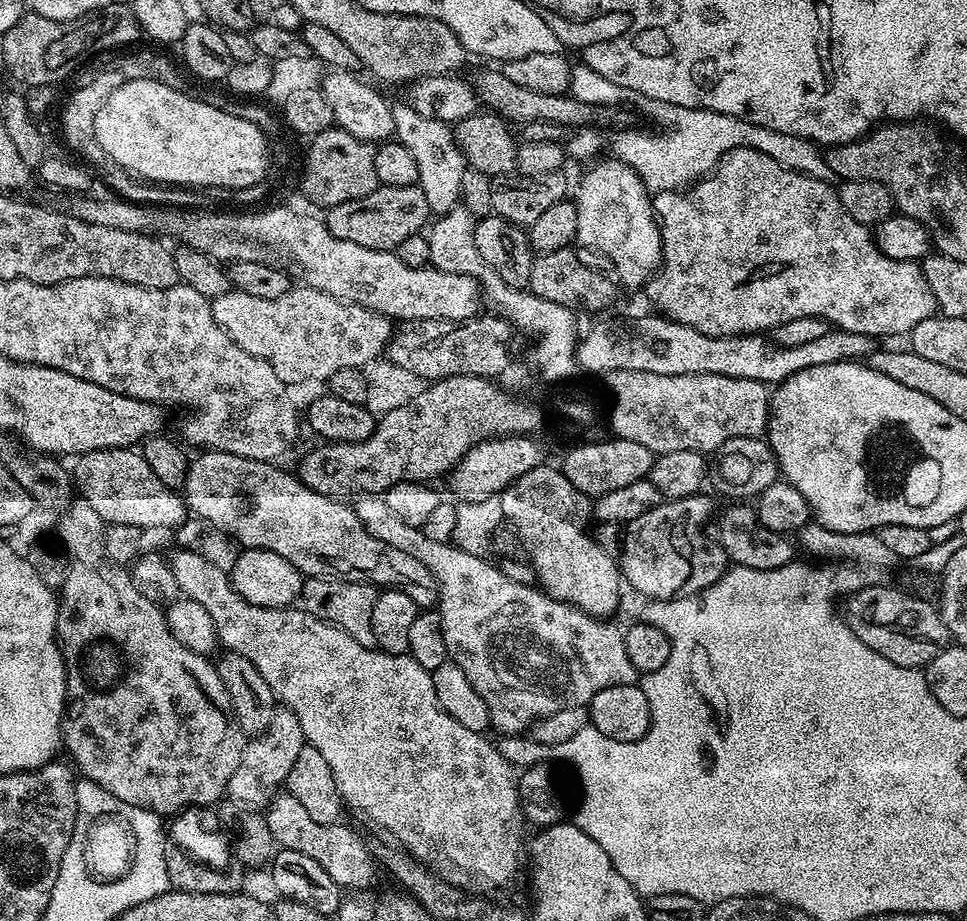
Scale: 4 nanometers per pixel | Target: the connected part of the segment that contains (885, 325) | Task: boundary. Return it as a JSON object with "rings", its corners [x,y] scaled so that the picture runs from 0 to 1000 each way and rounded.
{"rings":[[[785,160],[760,161],[745,172],[745,177],[736,183],[735,188],[697,208],[679,208],[673,214],[676,233],[683,245],[683,276],[685,290],[677,296],[675,303],[668,309],[670,326],[678,330],[677,338],[700,347],[702,352],[714,354],[731,365],[777,365],[790,363],[800,358],[809,350],[817,350],[817,345],[834,345],[835,343],[848,343],[856,349],[857,353],[870,356],[883,363],[901,365],[931,365],[942,362],[953,345],[969,342],[968,325],[962,315],[962,306],[958,306],[956,295],[946,282],[926,282],[919,278],[909,265],[903,249],[897,243],[883,241],[875,228],[871,228],[868,207],[861,201],[831,187],[824,187],[822,181],[810,182],[808,175],[801,168],[787,163]]]}

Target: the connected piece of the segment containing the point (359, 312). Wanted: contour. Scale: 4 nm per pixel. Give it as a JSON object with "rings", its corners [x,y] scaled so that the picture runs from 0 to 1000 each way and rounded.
{"rings":[[[303,311],[296,319],[292,319],[292,324],[262,324],[259,319],[237,315],[218,327],[218,332],[221,350],[234,358],[237,367],[250,376],[254,384],[263,384],[263,389],[279,393],[283,406],[287,406],[287,410],[292,410],[299,419],[319,417],[322,413],[338,415],[341,406],[350,402],[374,401],[376,395],[390,390],[400,379],[407,359],[406,349],[396,339],[385,339],[369,330],[359,330],[357,326],[317,311]]]}

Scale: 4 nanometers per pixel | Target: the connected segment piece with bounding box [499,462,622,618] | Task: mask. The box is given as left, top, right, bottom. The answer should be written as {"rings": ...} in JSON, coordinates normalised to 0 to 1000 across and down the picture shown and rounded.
{"rings":[[[564,502],[552,510],[544,510],[540,519],[516,535],[521,564],[542,587],[546,608],[562,642],[611,669],[636,670],[643,640],[638,605],[627,602],[609,577],[613,544],[602,532],[594,532],[582,510],[570,508],[569,504]]]}

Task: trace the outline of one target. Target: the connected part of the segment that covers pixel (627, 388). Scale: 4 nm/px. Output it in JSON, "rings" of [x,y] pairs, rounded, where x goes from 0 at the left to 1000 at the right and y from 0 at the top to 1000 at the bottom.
{"rings":[[[639,402],[632,405],[633,469],[638,478],[650,478],[668,484],[675,493],[693,489],[718,489],[739,492],[747,480],[755,476],[789,474],[796,446],[795,418],[776,410],[757,410],[747,406],[672,406],[660,402]]]}

